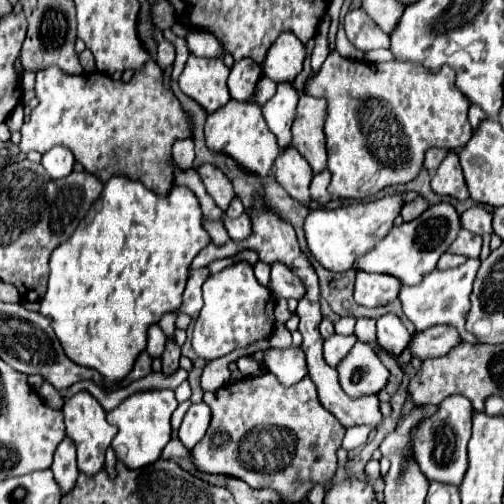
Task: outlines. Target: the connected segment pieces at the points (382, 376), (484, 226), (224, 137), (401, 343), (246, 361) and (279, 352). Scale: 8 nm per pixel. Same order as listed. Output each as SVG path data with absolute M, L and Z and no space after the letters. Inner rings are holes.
M357 342L351 352L339 362L339 384L349 398L377 394L389 380L387 368L381 364L369 344Z
M473 206L473 208L469 208L469 210L465 210L461 214L461 228L469 230L473 234L479 234L479 236L493 234L491 220L493 220L493 214L491 212L487 212L481 206Z
M231 100L223 108L210 114L206 120L205 135L209 150L225 152L235 162L239 162L239 166L243 166L245 172L255 172L255 176L267 176L273 168L275 156L279 156L277 140L269 132L265 120L263 120L261 108L255 106L253 102L241 104L241 102Z
M385 314L377 320L377 344L391 354L401 354L411 340L403 322L395 314Z
M239 358L235 364L237 364L239 372L243 374L243 378L257 378L257 376L261 376L265 372L263 366L253 358Z
M269 348L263 351L263 366L285 386L292 386L307 376L305 354L301 348Z

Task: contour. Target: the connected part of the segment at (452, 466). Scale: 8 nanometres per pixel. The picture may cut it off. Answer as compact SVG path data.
M449 396L439 404L439 410L423 420L417 428L415 440L413 440L413 458L419 464L421 472L427 476L427 480L445 482L459 486L465 472L467 472L467 442L471 438L471 416L473 408L469 400L463 400L463 396Z

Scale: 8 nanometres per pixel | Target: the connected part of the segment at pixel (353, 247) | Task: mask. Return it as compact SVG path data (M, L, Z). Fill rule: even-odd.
M401 194L397 196L385 196L381 200L373 202L359 202L341 206L335 210L311 210L303 230L307 238L307 248L311 256L327 270L331 272L345 272L353 266L353 262L369 252L393 226L393 220L401 212Z

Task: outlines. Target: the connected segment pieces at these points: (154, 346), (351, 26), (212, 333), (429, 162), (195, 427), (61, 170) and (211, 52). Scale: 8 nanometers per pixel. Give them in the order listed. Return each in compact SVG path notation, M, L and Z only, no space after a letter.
M151 326L149 328L149 340L147 340L147 354L151 358L159 358L163 354L167 337L163 334L163 330L159 326Z
M363 10L347 12L343 26L351 44L361 52L389 48L389 36Z
M245 262L211 274L203 284L203 300L205 306L193 328L193 348L205 360L221 358L235 348L247 348L257 340L269 338L272 333L275 300L271 292L257 282L253 268Z
M431 148L427 154L425 154L425 168L429 170L429 174L433 176L439 168L439 164L443 162L443 158L447 156L447 150L441 150L441 148Z
M205 402L191 404L191 408L187 410L187 414L179 426L179 434L177 434L177 438L181 440L181 444L187 450L191 450L205 436L209 420L211 420L211 412Z
M55 146L55 148L51 148L49 152L43 154L41 164L43 164L43 168L47 170L47 174L51 178L63 178L63 176L69 176L71 174L73 164L75 164L75 158L69 152L69 148Z
M189 30L187 34L187 48L189 54L199 56L199 58L223 58L223 50L219 48L219 42L215 42L213 36L209 36L209 32L201 32L201 30Z

